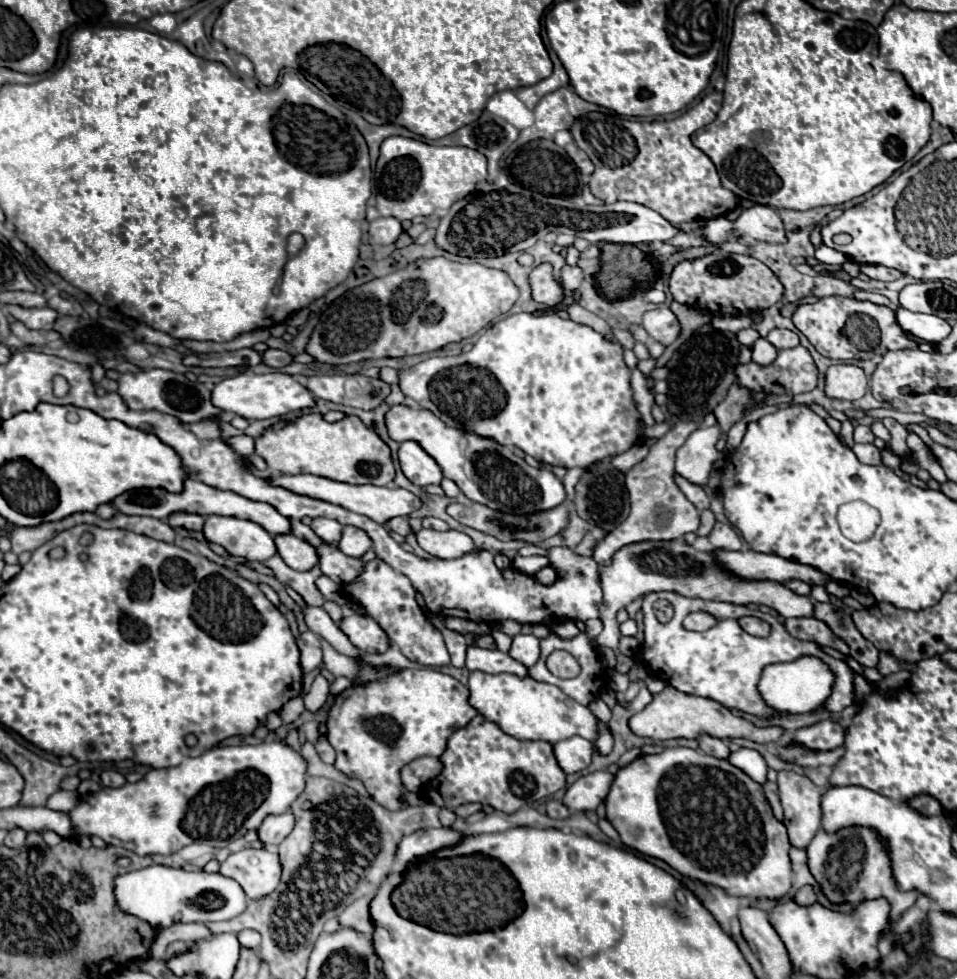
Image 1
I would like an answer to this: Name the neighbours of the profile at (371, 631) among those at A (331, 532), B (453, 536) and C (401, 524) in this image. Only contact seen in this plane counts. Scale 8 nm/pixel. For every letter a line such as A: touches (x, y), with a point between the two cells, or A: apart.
A: apart
B: apart
C: apart

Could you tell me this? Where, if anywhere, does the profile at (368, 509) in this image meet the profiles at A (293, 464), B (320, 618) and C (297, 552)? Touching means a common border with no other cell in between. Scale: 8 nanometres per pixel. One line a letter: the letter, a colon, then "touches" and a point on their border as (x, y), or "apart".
A: touches (333, 479)
B: apart
C: apart

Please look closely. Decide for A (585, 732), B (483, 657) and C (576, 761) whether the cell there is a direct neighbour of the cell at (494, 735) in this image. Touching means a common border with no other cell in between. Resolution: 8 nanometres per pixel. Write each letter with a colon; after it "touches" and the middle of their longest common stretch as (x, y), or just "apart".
A: touches (511, 735)
B: apart
C: touches (557, 761)

